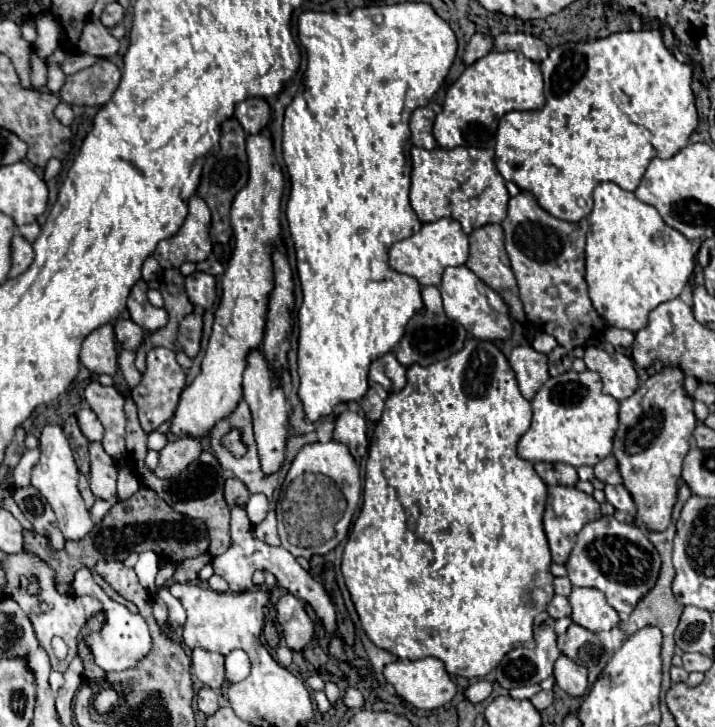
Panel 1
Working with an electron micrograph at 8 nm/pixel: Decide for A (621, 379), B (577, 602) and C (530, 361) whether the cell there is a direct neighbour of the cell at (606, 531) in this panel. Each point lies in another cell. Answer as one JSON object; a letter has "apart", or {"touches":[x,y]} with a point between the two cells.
{"A":"apart","B":{"touches":[602,592]},"C":"apart"}

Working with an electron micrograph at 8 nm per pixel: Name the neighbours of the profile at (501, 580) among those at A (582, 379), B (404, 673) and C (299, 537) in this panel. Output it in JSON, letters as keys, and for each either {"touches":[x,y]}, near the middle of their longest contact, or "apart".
{"A":{"touches":[523,434]},"B":{"touches":[426,657]},"C":{"touches":[354,517]}}

